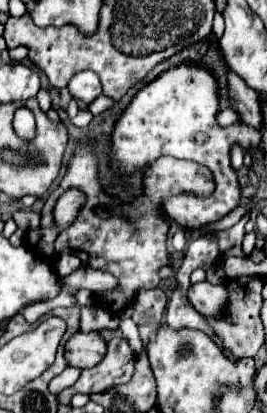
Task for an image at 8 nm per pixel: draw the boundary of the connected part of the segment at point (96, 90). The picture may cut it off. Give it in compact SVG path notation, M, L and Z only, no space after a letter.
M83 70L77 76L73 76L67 88L73 98L81 98L85 104L91 104L103 92L99 76L91 70Z

